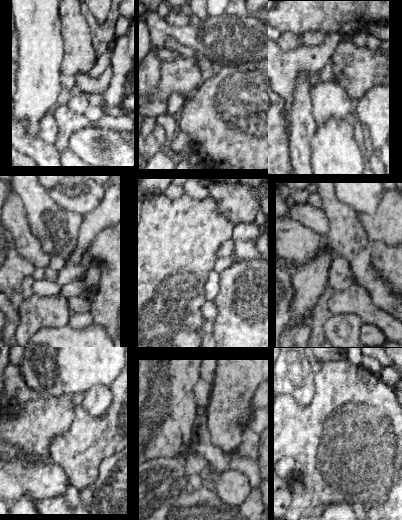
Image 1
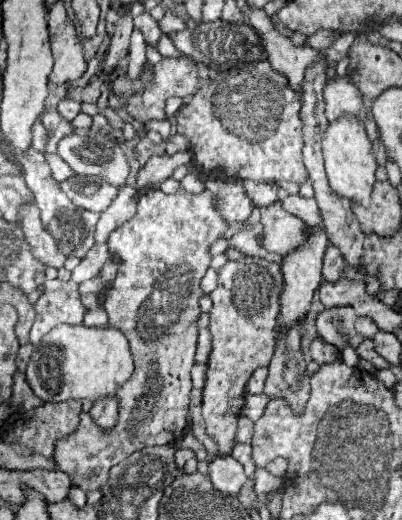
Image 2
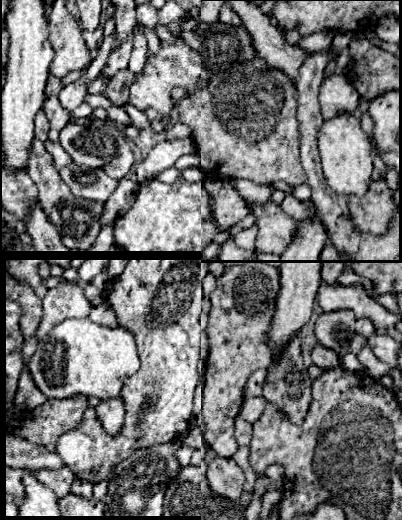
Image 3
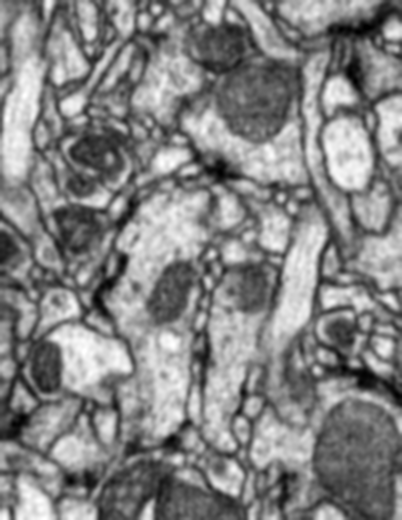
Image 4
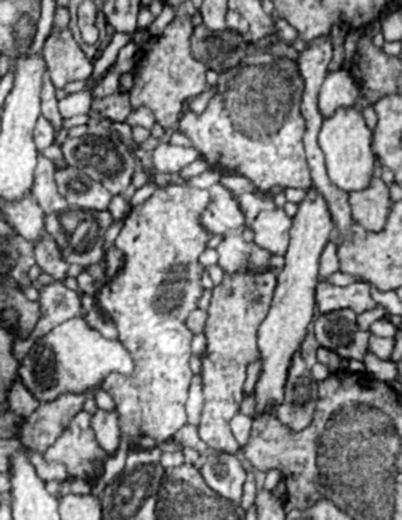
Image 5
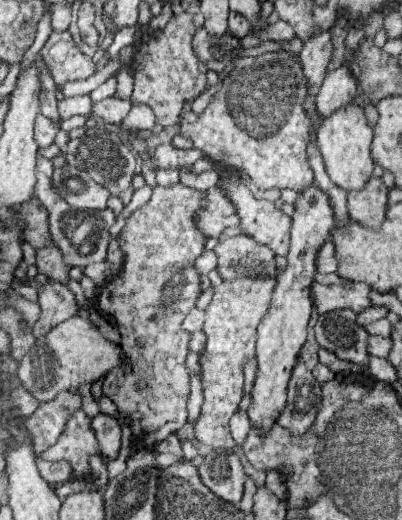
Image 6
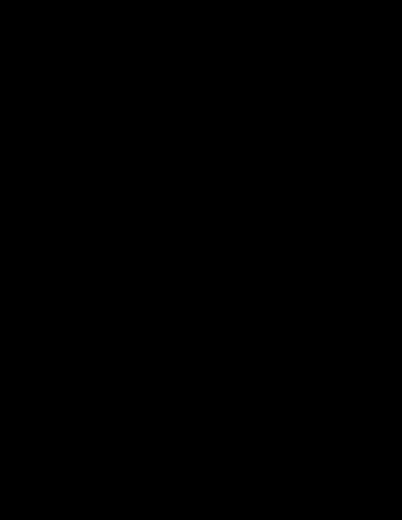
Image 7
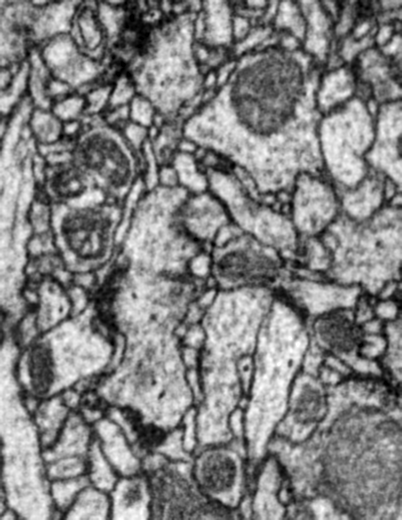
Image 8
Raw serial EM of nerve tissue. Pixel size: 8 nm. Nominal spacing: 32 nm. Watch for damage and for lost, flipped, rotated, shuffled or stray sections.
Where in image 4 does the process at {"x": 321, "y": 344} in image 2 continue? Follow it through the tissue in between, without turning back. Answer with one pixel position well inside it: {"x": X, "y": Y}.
{"x": 324, "y": 356}

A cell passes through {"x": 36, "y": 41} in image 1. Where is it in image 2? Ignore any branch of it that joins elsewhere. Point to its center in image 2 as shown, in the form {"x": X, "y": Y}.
{"x": 25, "y": 12}

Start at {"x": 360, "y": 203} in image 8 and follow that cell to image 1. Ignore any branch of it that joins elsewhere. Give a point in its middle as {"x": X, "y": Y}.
{"x": 391, "y": 224}

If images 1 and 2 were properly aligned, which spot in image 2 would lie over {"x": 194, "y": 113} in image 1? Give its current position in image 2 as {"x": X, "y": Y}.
{"x": 189, "y": 118}

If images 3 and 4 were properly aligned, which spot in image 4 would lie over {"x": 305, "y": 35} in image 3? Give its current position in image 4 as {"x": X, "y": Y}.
{"x": 308, "y": 35}

